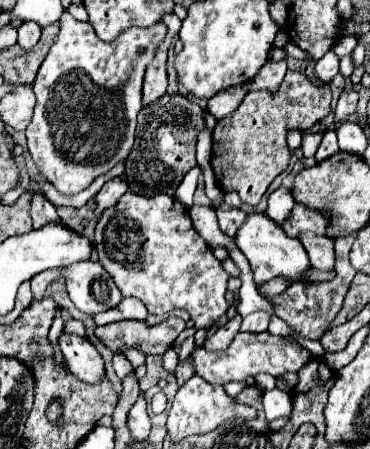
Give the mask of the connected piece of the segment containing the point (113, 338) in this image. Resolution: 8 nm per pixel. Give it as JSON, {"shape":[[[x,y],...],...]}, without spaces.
{"shape":[[[169,317],[153,328],[149,328],[145,322],[127,320],[99,326],[95,328],[95,336],[111,352],[133,348],[145,356],[163,356],[169,348],[175,346],[175,340],[185,328],[186,323],[177,317]]]}

